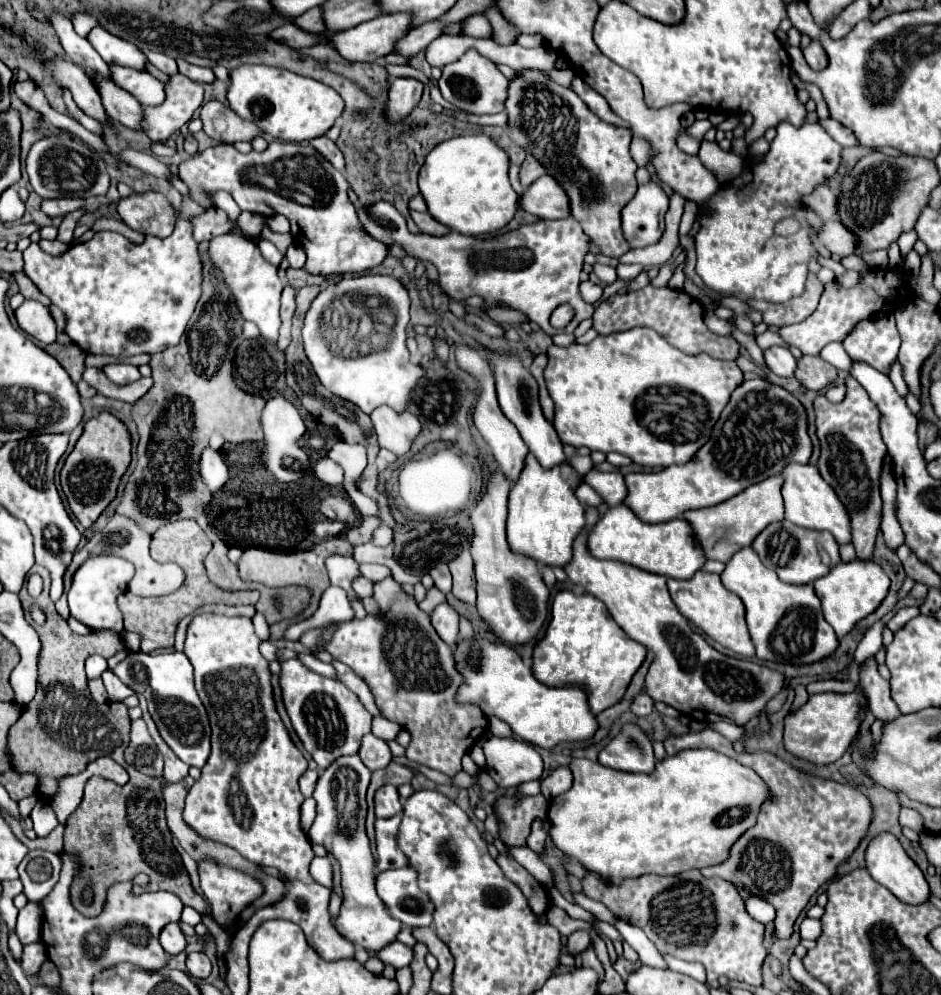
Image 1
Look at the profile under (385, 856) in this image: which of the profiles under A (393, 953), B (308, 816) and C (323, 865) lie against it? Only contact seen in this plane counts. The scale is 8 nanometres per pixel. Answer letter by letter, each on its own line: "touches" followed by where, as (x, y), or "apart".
A: apart
B: apart
C: apart

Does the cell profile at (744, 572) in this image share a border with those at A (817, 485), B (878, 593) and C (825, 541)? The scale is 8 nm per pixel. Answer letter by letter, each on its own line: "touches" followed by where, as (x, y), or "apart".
A: apart
B: touches (823, 613)
C: touches (775, 571)

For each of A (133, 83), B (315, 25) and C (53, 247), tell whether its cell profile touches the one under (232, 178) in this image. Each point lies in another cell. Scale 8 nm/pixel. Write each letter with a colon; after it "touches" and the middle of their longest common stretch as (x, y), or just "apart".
A: apart
B: apart
C: apart

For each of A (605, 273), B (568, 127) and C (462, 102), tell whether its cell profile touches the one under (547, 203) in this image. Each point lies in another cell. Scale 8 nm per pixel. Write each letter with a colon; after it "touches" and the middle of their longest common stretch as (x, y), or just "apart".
A: apart
B: touches (560, 189)
C: apart

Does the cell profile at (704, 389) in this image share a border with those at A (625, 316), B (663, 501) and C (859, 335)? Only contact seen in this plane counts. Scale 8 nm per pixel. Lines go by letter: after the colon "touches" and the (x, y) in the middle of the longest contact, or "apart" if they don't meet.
A: touches (667, 342)
B: touches (711, 429)
C: apart

